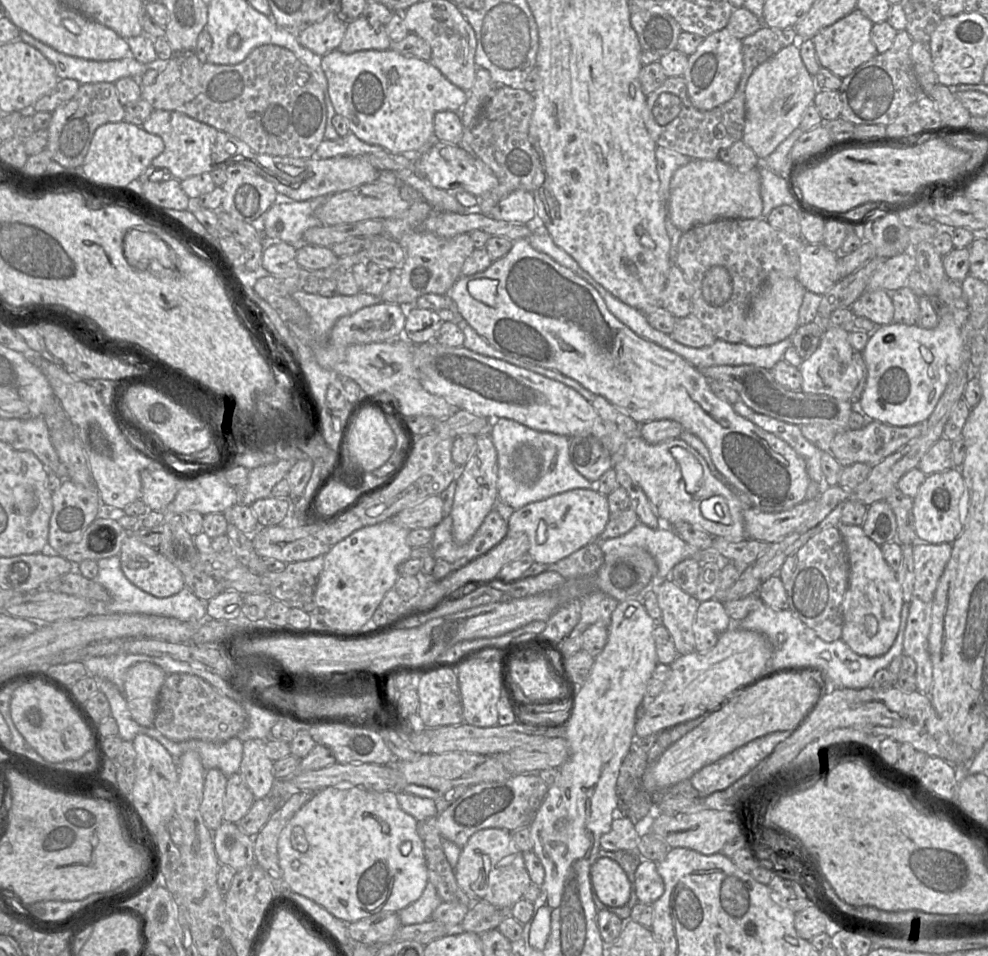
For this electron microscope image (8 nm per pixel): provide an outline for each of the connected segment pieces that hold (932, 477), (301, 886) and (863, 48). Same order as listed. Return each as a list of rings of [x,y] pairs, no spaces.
[[[952,467],[927,475],[913,498],[914,527],[918,541],[952,544],[964,529],[968,506],[969,493],[960,468]]]
[[[353,785],[323,788],[312,794],[280,833],[277,851],[284,880],[292,892],[313,900],[346,923],[378,913],[398,913],[422,895],[429,881],[417,822],[401,809],[394,792],[369,791]]]
[[[857,8],[831,26],[821,29],[813,38],[820,67],[827,68],[841,79],[874,58],[878,52],[871,40],[874,24]]]

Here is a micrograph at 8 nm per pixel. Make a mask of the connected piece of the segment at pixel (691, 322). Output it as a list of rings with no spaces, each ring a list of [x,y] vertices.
[[[696,317],[677,318],[669,336],[680,344],[693,348],[711,346],[717,338]]]

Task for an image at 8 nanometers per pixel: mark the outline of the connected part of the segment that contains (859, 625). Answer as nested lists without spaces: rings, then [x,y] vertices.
[[[840,523],[838,529],[847,547],[849,561],[841,639],[860,656],[882,656],[890,650],[899,631],[904,604],[902,587],[896,572],[885,561],[881,547],[865,534],[862,526]]]

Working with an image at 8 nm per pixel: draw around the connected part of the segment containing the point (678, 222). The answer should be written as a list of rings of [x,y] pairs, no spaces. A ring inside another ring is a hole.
[[[720,159],[691,160],[676,170],[670,181],[667,214],[681,232],[717,220],[758,219],[762,208],[760,174],[757,168],[740,172]]]

